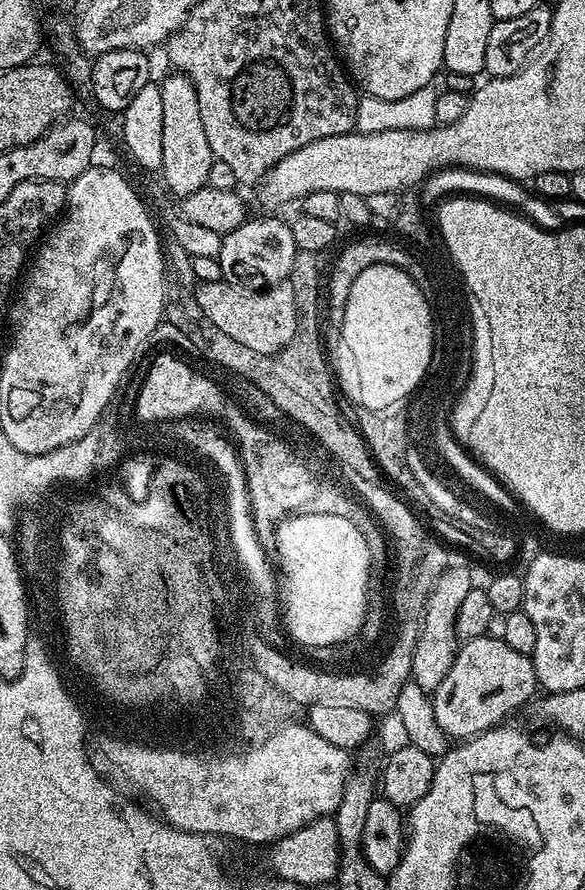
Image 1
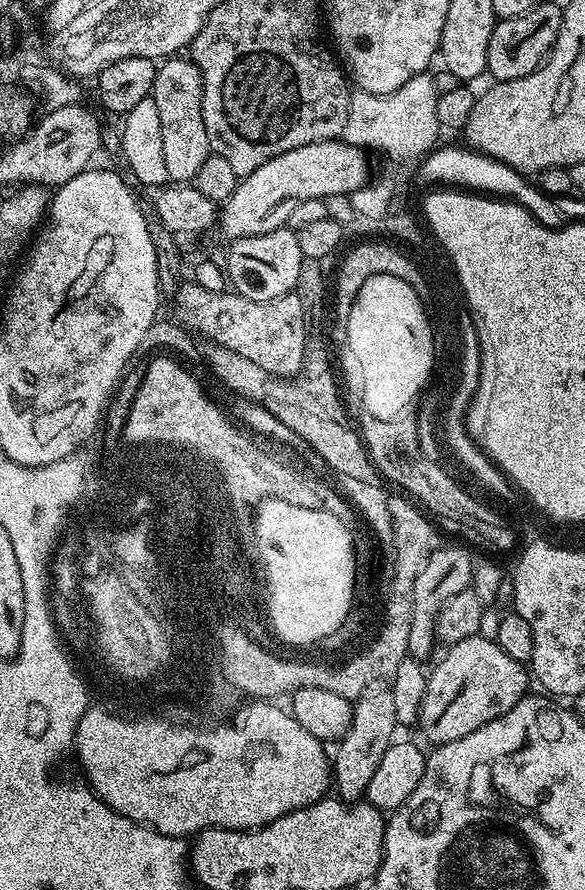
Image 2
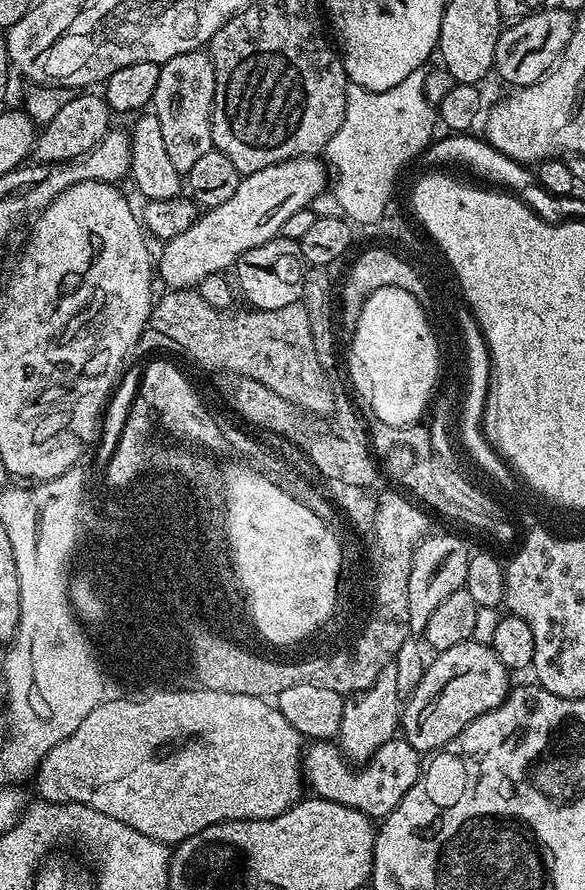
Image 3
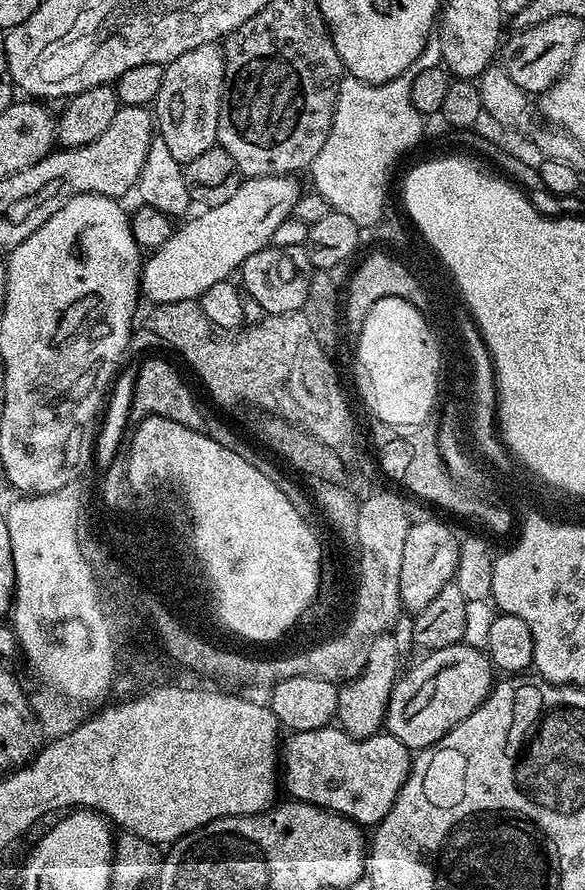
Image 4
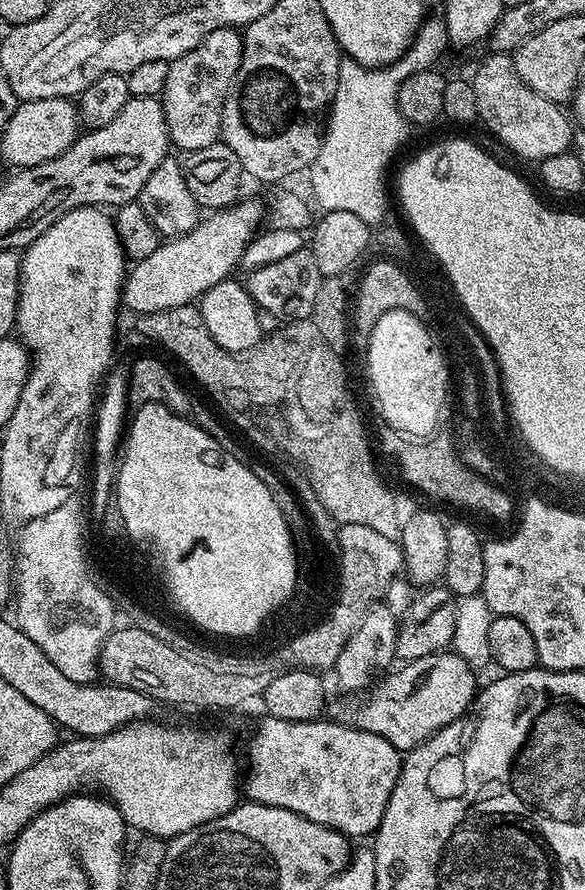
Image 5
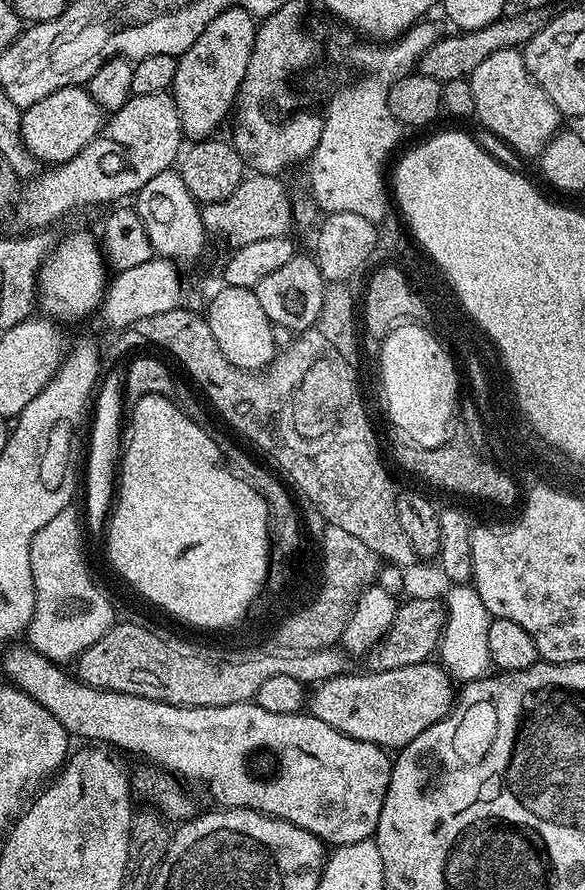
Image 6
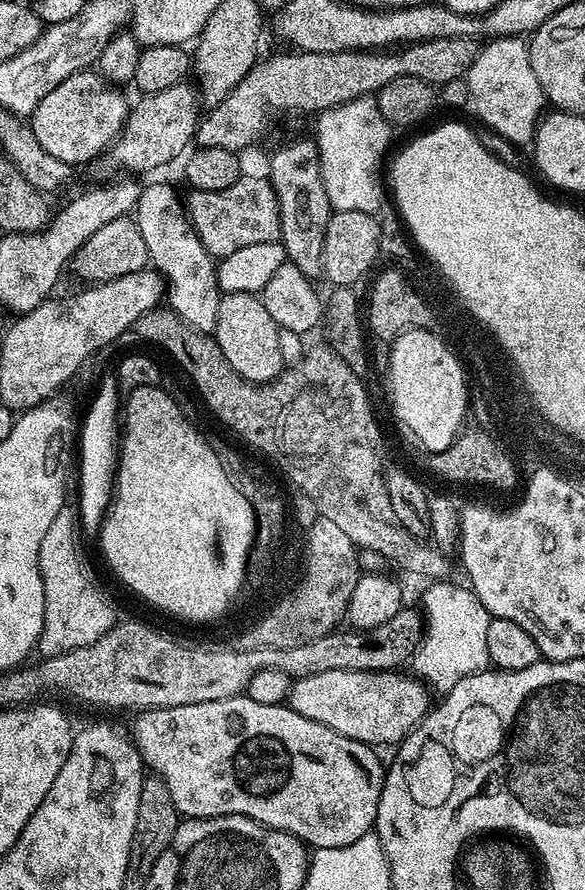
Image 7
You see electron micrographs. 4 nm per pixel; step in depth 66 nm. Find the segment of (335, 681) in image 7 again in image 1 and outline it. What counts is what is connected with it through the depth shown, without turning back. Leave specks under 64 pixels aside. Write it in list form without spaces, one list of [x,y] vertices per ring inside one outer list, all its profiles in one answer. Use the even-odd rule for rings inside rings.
[[[486,635],[463,641],[457,647],[454,662],[450,666],[450,670],[446,670],[446,678],[442,678],[442,682],[430,697],[434,718],[437,719],[438,726],[445,734],[449,738],[455,738],[455,736],[460,736],[456,738],[471,738],[479,736],[482,732],[488,732],[501,722],[507,721],[504,719],[511,712],[518,711],[528,699],[531,701],[537,695],[535,692],[538,692],[538,685],[531,656],[518,654],[518,650],[506,646],[504,640],[496,640],[494,637]]]

